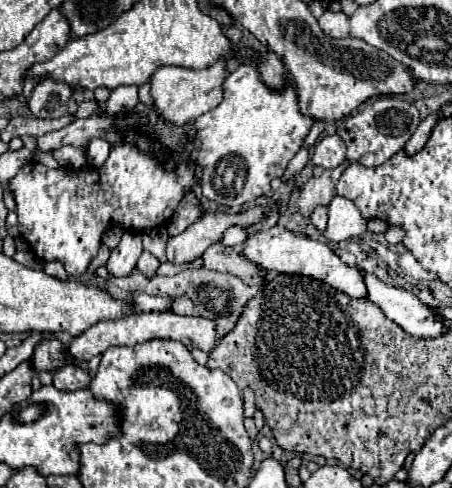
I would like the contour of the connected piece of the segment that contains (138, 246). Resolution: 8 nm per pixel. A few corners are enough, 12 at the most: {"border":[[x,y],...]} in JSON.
{"border":[[124,232],[106,264],[128,276],[142,254],[142,234]]}

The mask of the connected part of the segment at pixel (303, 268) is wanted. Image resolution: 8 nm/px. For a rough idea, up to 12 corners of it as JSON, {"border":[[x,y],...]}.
{"border":[[284,226],[250,234],[242,256],[366,298],[362,270]]}

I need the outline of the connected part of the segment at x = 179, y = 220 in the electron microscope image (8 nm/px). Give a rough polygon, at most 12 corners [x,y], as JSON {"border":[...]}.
{"border":[[194,192],[174,212],[168,234],[184,232],[202,214]]}

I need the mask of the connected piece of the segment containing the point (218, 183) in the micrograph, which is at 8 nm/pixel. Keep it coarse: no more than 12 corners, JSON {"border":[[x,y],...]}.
{"border":[[240,64],[188,142],[202,194],[242,206],[270,192],[312,118],[286,82]]}

